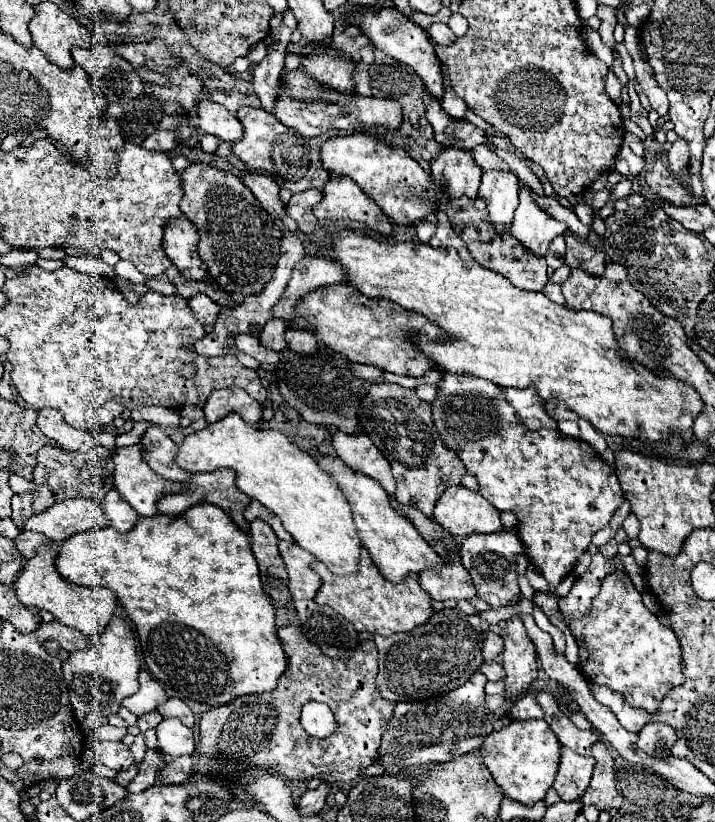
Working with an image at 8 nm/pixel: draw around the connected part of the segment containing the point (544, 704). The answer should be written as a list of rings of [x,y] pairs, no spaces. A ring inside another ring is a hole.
[[[539,693],[537,701],[539,701],[541,709],[545,711],[545,721],[555,731],[561,745],[573,749],[579,755],[591,755],[591,747],[593,747],[593,743],[601,741],[601,735],[597,735],[591,729],[587,729],[587,731],[577,729],[573,725],[573,721],[561,713],[561,709],[551,693]]]

